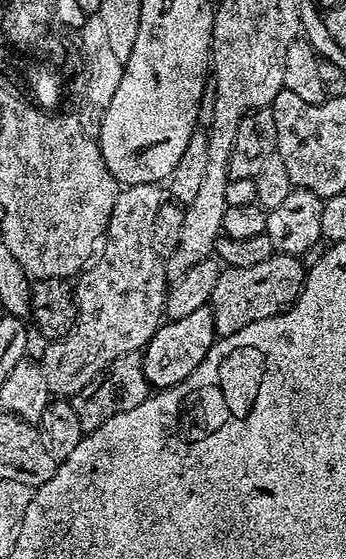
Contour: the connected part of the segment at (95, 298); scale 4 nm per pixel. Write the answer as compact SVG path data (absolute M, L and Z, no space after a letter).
M128 184L115 199L107 234L101 241L101 251L94 263L79 273L73 284L77 306L75 325L60 340L50 341L41 355L45 382L49 382L52 397L75 396L81 386L89 386L97 373L109 366L109 362L121 358L121 354L146 348L160 324L164 323L169 281L164 257L153 250L151 237L153 218L157 218L157 210L165 202L165 192L161 189L159 184Z

